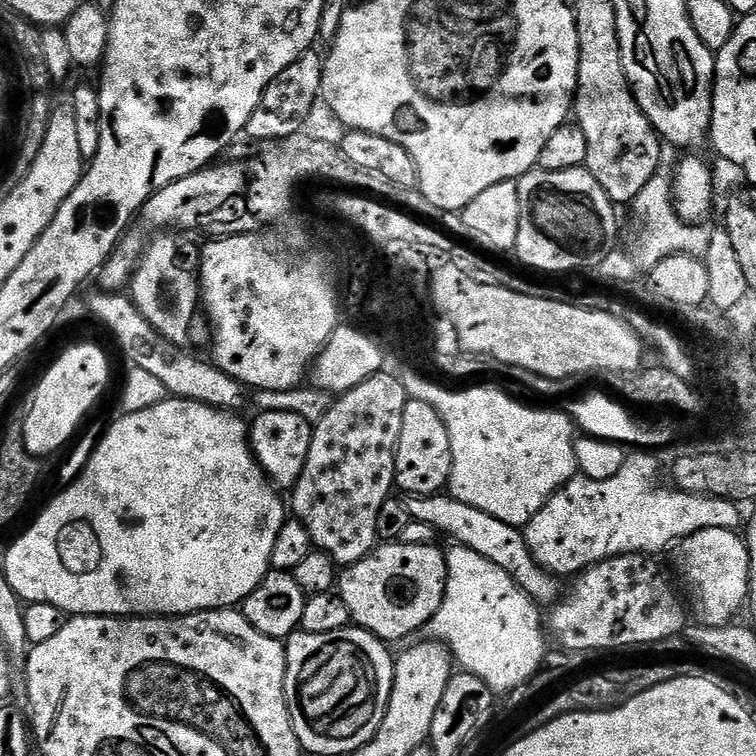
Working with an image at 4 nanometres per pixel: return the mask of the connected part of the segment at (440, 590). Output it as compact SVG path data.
M384 542L366 558L347 565L339 577L338 591L350 610L352 624L385 642L416 636L435 617L446 594L447 558L436 547L435 543Z

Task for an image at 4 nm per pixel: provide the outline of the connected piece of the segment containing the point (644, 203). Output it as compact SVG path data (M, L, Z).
M671 146L661 147L660 165L654 174L654 178L650 178L650 182L646 182L646 186L642 186L642 190L637 194L635 200L630 205L632 216L636 219L636 245L633 246L632 252L623 252L617 250L611 252L606 259L601 262L599 271L604 272L604 276L608 280L636 280L640 275L651 273L654 266L658 266L658 262L662 262L671 256L698 256L707 257L708 247L712 244L712 236L704 229L703 223L691 224L682 218L678 218L678 214L672 205L672 178L678 163L677 149Z

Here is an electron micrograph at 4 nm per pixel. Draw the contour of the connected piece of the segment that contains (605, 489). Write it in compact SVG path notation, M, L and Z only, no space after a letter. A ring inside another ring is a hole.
M636 450L634 454L629 453L622 464L620 470L617 474L614 474L614 478L606 478L605 480L595 480L594 478L586 478L582 475L575 475L569 484L564 484L551 496L546 502L546 506L542 506L542 510L538 510L538 514L534 514L534 518L530 518L530 522L524 525L522 531L524 537L526 538L526 546L530 550L530 554L539 562L547 572L552 573L553 576L557 578L575 578L580 575L580 573L585 572L590 566L594 566L598 562L603 560L609 560L610 558L618 558L619 556L625 556L630 553L642 553L644 555L658 556L661 555L660 552L664 551L669 545L680 542L681 540L689 537L690 535L704 529L708 528L720 528L728 529L732 531L737 531L744 522L743 511L740 512L741 508L734 500L727 497L715 497L709 496L707 494L686 492L677 489L672 486L667 486L668 488L662 488L658 486L658 472L660 470L660 464L656 457L650 452L645 452L642 450Z

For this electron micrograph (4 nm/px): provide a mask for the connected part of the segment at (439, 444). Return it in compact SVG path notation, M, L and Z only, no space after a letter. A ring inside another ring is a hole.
M409 399L406 410L402 410L402 434L398 438L396 451L396 482L395 487L408 496L434 496L445 491L452 473L452 455L450 454L450 434L446 434L446 422L430 406L421 400Z

